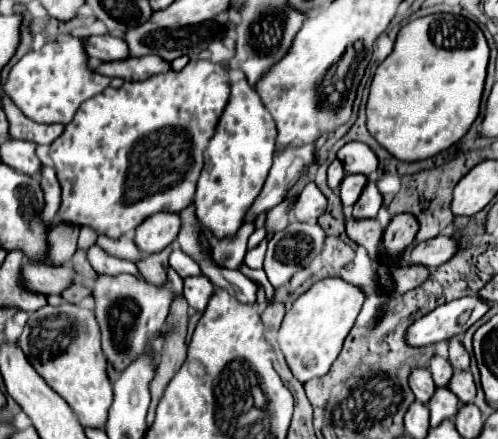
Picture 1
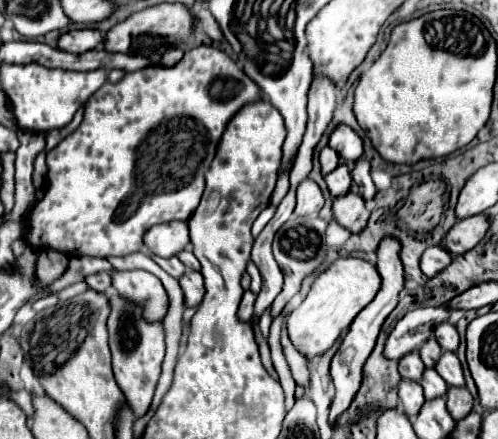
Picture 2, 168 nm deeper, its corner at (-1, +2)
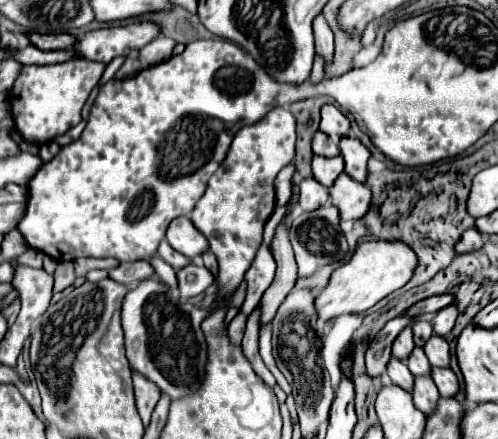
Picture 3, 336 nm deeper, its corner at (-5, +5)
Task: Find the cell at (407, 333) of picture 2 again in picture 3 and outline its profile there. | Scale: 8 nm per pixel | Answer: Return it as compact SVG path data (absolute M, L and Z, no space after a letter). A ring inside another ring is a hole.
M395 317L391 321L385 323L385 327L377 333L377 337L371 341L367 353L365 353L365 367L367 373L373 377L379 377L381 373L385 373L385 365L391 359L391 345L395 341L395 337L407 327L411 325L409 317Z

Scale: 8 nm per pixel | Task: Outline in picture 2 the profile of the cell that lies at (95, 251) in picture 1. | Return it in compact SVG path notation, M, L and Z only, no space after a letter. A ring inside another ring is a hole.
M111 270L111 278L113 278L113 288L121 296L137 304L143 304L145 318L149 320L165 318L169 304L167 304L167 292L159 282L159 278L155 278L145 270L127 270L127 272Z

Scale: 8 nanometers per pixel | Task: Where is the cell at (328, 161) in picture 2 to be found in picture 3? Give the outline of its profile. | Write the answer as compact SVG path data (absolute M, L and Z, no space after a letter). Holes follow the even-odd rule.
M317 131L313 135L313 141L311 141L311 149L315 155L323 155L323 157L335 157L339 155L339 147L337 147L337 141L323 135L323 131Z

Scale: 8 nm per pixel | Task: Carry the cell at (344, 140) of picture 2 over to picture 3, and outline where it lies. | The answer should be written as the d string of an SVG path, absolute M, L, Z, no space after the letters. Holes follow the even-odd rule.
M333 105L321 107L321 131L339 139L343 135L349 135L349 119Z

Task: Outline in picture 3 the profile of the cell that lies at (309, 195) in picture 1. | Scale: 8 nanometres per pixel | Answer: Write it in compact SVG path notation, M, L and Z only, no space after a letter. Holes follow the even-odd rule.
M301 179L299 181L299 189L301 189L301 197L299 197L299 207L303 211L315 211L319 207L323 207L329 199L329 189L323 187L321 183L317 183L315 179Z

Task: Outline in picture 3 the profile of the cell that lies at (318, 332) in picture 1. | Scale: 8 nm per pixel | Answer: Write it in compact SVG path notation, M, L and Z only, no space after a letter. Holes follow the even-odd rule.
M369 241L357 247L351 261L333 271L325 291L315 299L315 307L321 321L339 317L343 313L365 313L389 293L401 289L415 273L417 255L403 241Z

